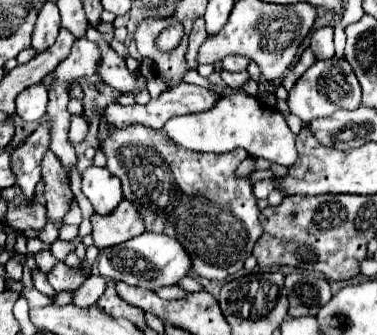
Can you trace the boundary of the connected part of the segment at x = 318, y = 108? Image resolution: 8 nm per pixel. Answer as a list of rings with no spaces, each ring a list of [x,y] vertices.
[[[332,58],[328,62],[316,62],[310,70],[302,74],[302,78],[294,84],[294,88],[288,94],[288,108],[304,124],[310,124],[310,120],[314,118],[332,116],[340,106],[346,110],[356,110],[360,106],[360,98],[360,84],[354,72],[350,70],[350,64],[346,60]]]

